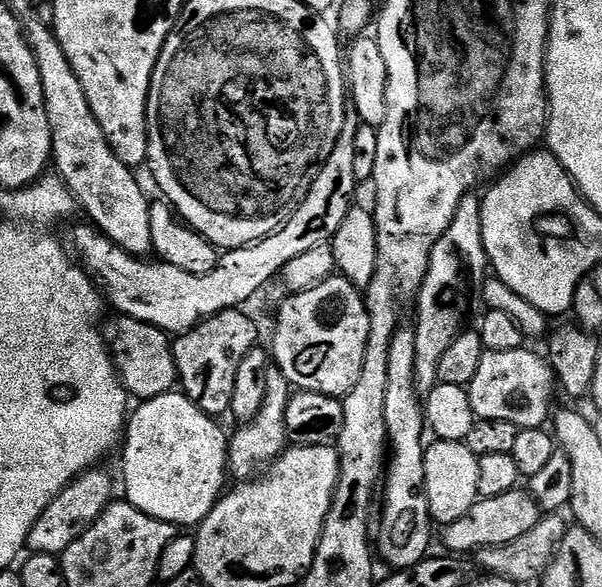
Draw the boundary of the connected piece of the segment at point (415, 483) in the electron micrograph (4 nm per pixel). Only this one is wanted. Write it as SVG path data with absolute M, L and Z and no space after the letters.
M398 328L391 340L391 350L387 356L387 405L383 412L389 444L387 447L387 465L383 470L383 488L385 484L385 511L381 514L381 531L375 534L375 550L387 565L393 566L394 571L406 570L422 562L430 553L429 545L435 542L435 523L429 511L427 488L425 487L425 448L426 439L421 439L427 434L425 408L422 395L417 388L415 380L415 336L413 330Z

